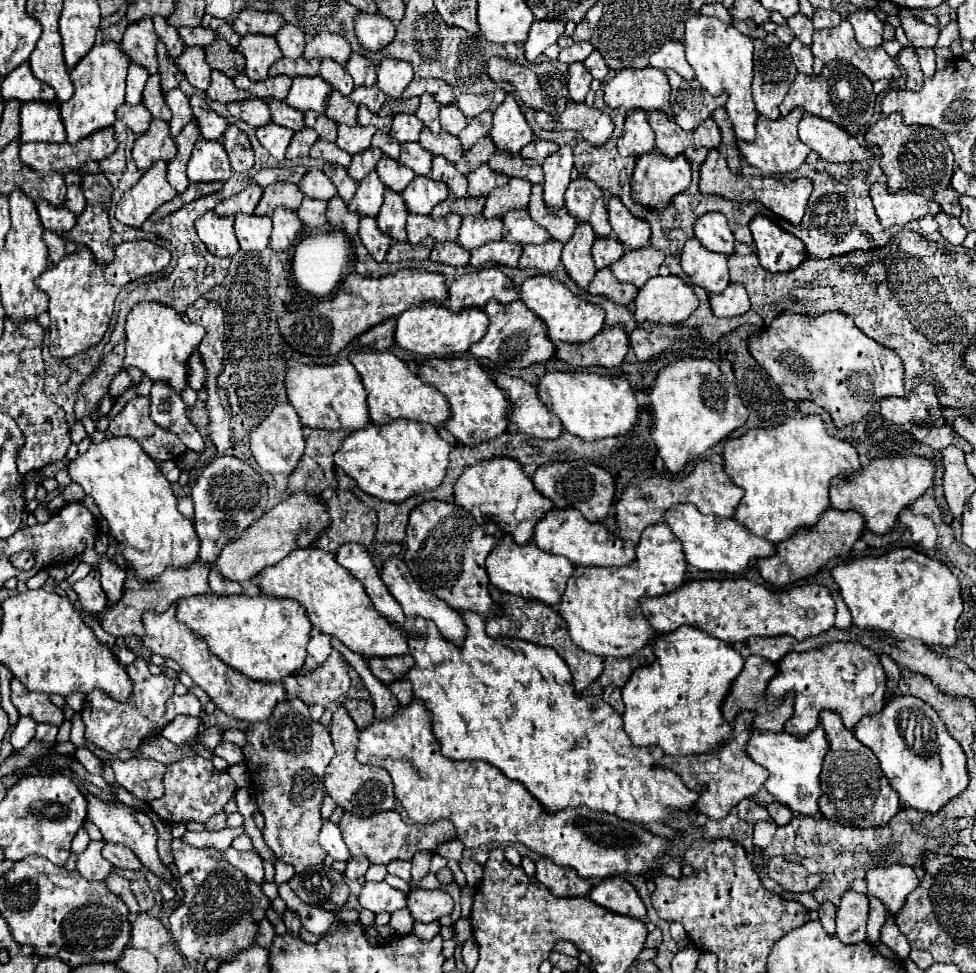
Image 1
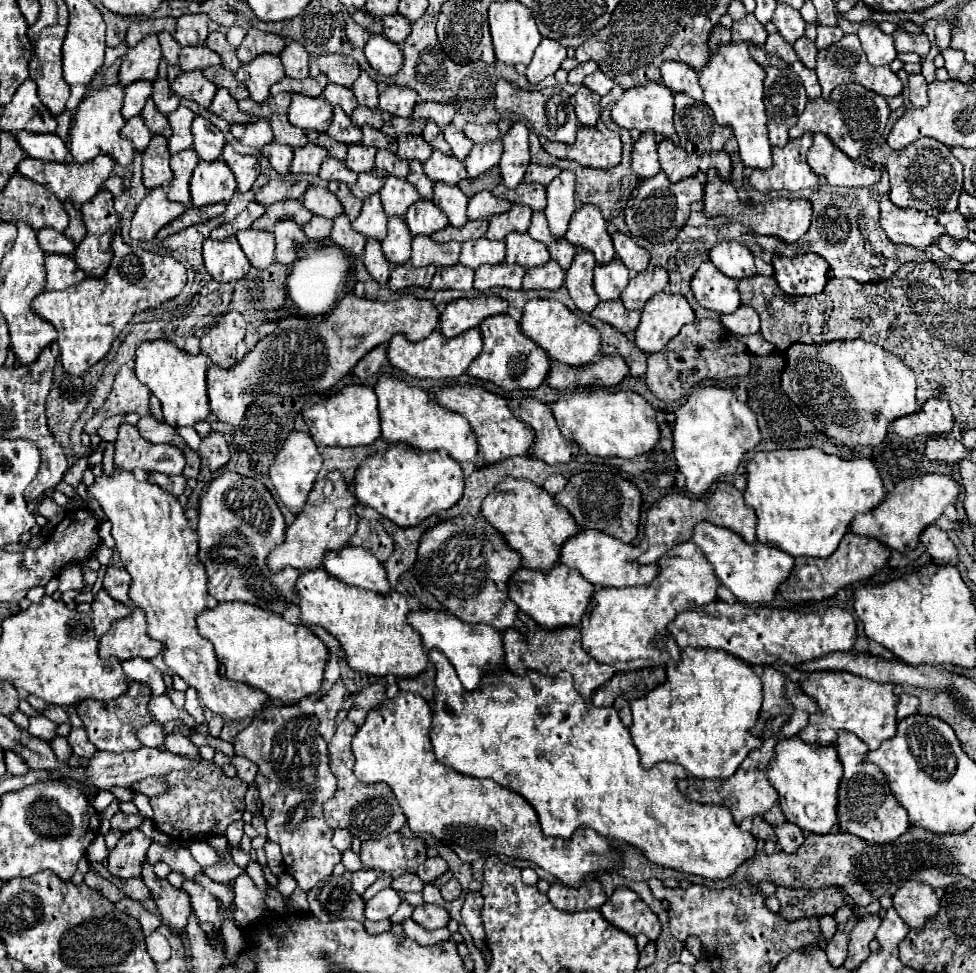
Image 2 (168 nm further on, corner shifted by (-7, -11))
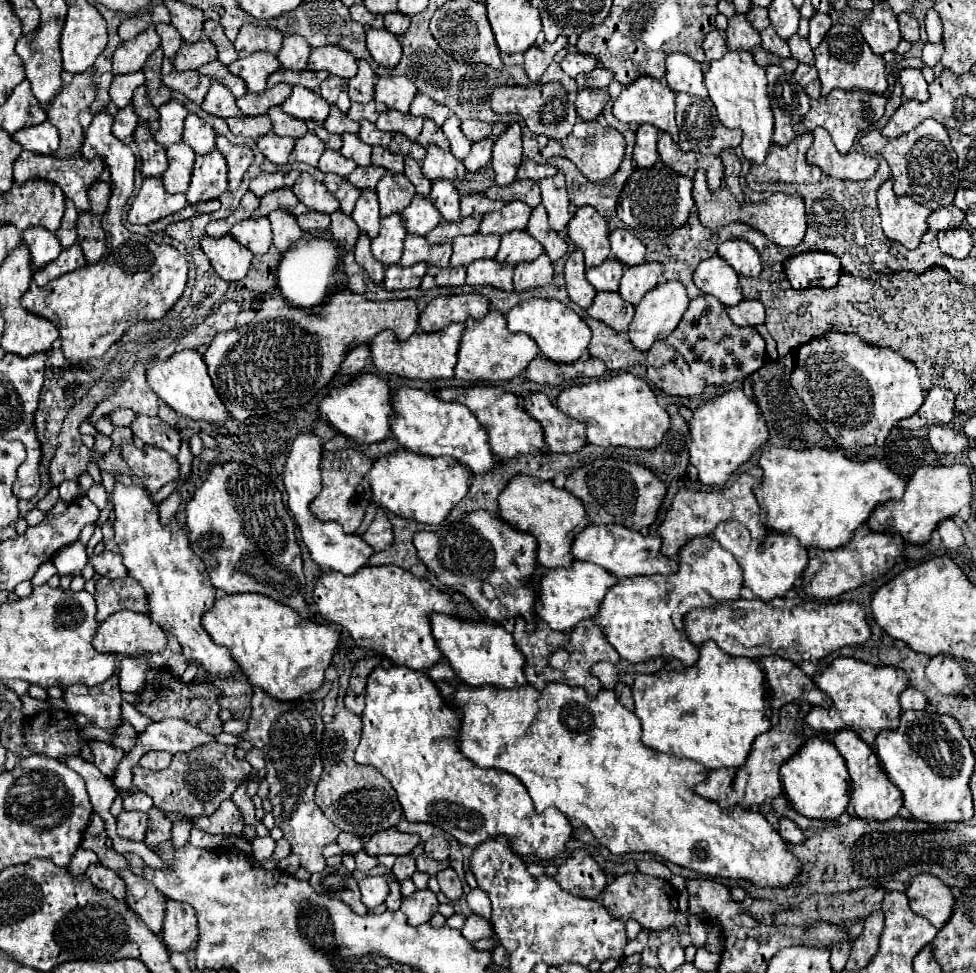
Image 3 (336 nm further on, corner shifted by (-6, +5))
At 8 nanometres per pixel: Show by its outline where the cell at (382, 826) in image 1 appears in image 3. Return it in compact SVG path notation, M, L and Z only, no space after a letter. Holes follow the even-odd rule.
M387 828L375 832L363 844L363 850L367 850L371 856L381 856L381 854L403 856L409 854L417 844L419 844L419 834L407 834L407 832L399 832L397 828Z

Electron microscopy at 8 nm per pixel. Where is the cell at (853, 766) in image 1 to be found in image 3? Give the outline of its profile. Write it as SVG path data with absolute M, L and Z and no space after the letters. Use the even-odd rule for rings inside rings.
M851 730L837 732L833 738L833 744L841 752L841 756L845 758L847 768L849 768L851 804L855 808L855 814L863 820L881 820L881 822L895 818L899 814L899 808L903 806L903 794L899 792L899 788L895 788L895 784L889 782L873 748L869 744L865 744L863 740L859 740L859 736Z

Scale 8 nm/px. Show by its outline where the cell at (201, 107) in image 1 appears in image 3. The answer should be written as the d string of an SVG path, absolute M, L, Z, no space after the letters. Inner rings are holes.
M189 114L185 120L183 142L189 144L197 154L209 154L215 150L215 130L197 114Z

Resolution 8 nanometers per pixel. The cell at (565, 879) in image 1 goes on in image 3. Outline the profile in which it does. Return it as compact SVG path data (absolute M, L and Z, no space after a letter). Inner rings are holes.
M583 850L583 854L573 852L571 858L567 858L567 862L559 866L555 882L575 896L599 898L607 884L607 878L599 864L593 860L593 856Z

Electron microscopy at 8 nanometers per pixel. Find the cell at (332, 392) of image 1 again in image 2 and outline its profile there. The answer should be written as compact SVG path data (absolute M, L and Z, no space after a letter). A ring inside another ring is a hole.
M362 384L344 386L344 390L338 394L324 398L310 408L304 408L302 416L310 428L314 442L322 446L370 446L380 438L376 392L374 388Z

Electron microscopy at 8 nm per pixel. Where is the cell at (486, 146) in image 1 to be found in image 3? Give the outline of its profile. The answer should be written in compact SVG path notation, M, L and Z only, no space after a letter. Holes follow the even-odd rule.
M485 166L477 172L467 172L461 180L453 182L455 188L461 194L473 194L473 192L485 192L491 184L495 184L495 172L491 166Z

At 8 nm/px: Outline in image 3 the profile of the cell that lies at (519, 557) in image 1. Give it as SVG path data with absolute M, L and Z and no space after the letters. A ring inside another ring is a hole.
M575 560L569 568L555 568L555 570L547 570L541 564L537 564L531 576L531 584L537 594L537 600L535 600L537 616L543 622L547 622L553 630L567 632L575 628L579 620L595 616L595 612L599 610L599 600L603 600L611 584L617 584L617 576L611 576L607 570L595 564L583 564Z

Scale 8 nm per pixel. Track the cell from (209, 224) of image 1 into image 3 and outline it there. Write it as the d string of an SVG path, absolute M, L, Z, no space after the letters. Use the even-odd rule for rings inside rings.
M203 234L199 242L203 252L211 260L211 266L223 280L235 282L245 278L253 254L243 248L243 244L239 244L231 234L225 234L221 238Z

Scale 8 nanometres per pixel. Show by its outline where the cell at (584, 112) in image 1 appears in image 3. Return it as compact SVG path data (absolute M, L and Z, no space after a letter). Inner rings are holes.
M593 120L593 122L577 122L573 132L563 138L563 140L549 140L547 146L541 150L541 154L545 158L551 156L565 156L569 160L573 160L577 164L577 168L589 178L589 180L605 180L609 176L613 176L623 160L623 152L625 152L625 138L621 132L617 132L615 128L603 126L601 122Z

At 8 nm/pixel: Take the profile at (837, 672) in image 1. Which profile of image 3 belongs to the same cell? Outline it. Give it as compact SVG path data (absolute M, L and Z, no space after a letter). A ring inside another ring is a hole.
M835 658L829 666L823 666L815 676L813 682L821 688L831 700L833 706L827 710L811 710L805 716L805 724L811 726L815 732L839 732L843 728L851 728L859 734L861 740L873 744L875 736L883 728L897 728L899 726L899 694L909 686L909 678L903 670L893 666L875 666L861 662L857 658Z

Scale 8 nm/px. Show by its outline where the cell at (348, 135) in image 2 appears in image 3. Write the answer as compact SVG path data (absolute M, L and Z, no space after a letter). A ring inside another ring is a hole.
M331 106L331 112L327 116L327 120L323 122L323 126L329 130L329 132L335 132L335 134L345 134L345 132L351 132L351 134L357 134L359 132L359 124L353 122L347 114L343 114L339 108Z

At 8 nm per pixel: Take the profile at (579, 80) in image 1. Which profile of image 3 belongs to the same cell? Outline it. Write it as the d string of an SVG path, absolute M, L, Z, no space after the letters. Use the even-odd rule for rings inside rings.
M583 88L577 92L575 108L583 120L595 120L609 102L607 88Z

